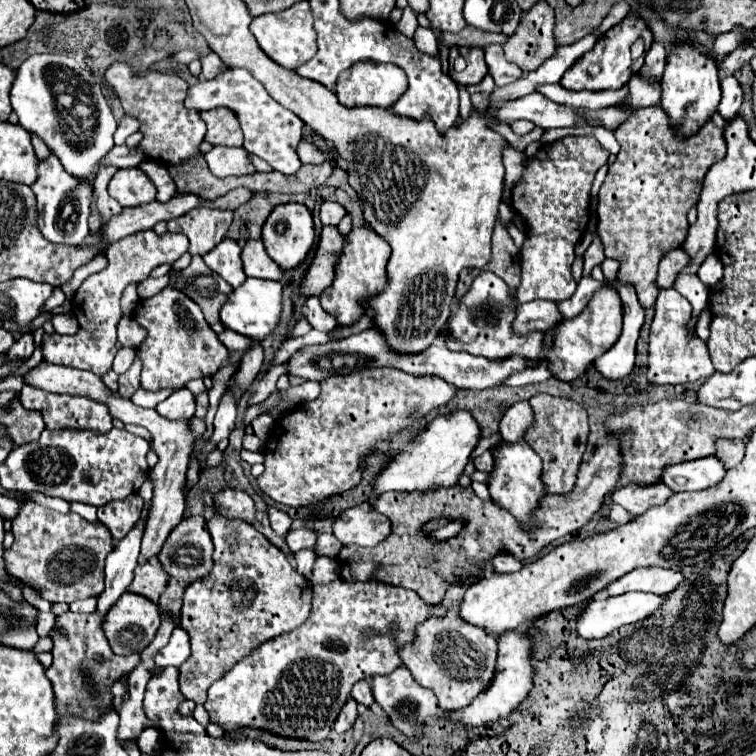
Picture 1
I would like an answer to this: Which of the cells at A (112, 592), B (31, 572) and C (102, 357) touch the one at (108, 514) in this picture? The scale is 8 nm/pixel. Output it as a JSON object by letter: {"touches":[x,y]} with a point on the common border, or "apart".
{"A":{"touches":[129,531]},"B":{"touches":[107,530]},"C":"apart"}

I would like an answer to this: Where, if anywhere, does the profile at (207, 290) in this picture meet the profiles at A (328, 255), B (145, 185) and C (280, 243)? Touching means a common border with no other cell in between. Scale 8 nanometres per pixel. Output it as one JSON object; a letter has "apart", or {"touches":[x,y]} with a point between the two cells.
{"A":"apart","B":"apart","C":"apart"}

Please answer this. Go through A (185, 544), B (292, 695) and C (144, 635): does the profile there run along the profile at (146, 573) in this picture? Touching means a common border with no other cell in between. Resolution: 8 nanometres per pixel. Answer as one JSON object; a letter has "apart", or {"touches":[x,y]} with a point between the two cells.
{"A":{"touches":[166,580]},"B":"apart","C":{"touches":[143,596]}}

